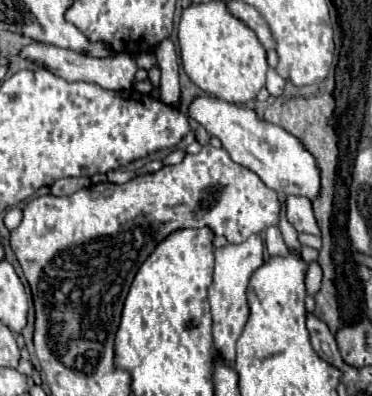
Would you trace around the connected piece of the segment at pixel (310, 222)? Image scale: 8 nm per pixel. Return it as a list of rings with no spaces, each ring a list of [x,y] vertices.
[[[287,196],[287,220],[295,226],[297,232],[321,236],[321,230],[317,226],[315,214],[313,214],[313,204],[309,198]]]

